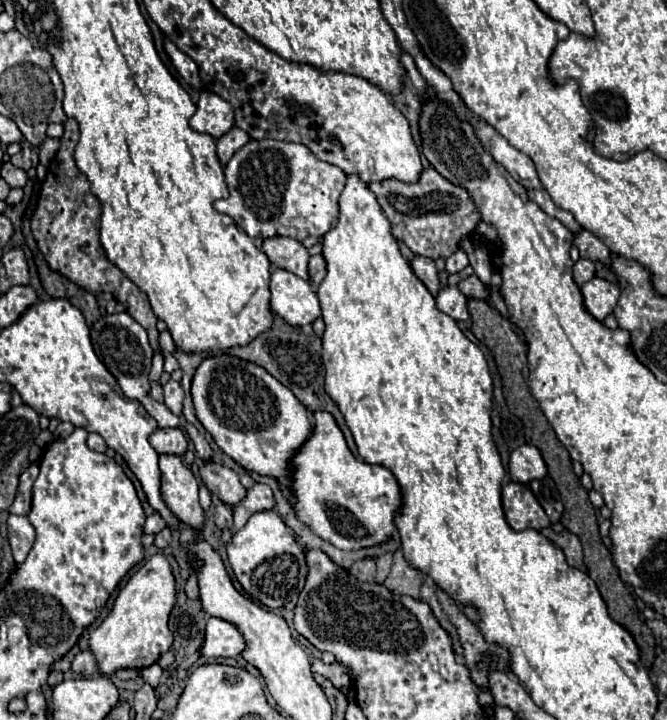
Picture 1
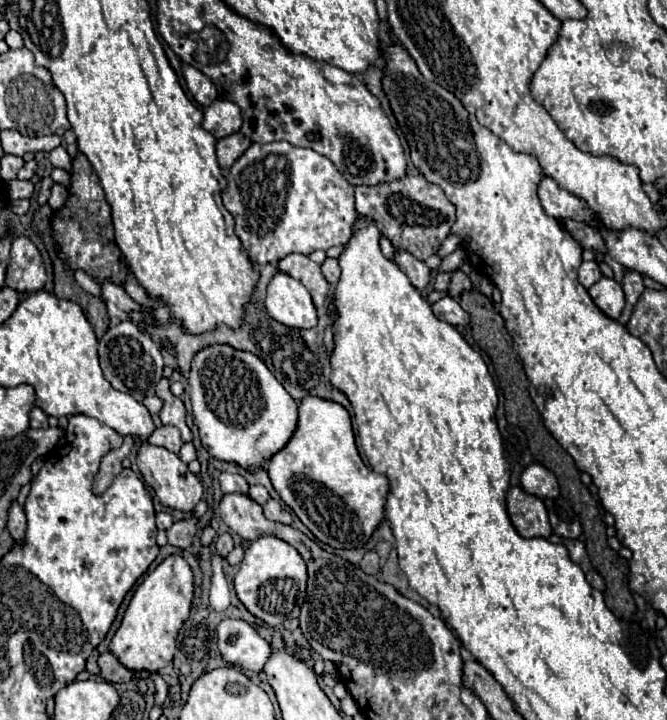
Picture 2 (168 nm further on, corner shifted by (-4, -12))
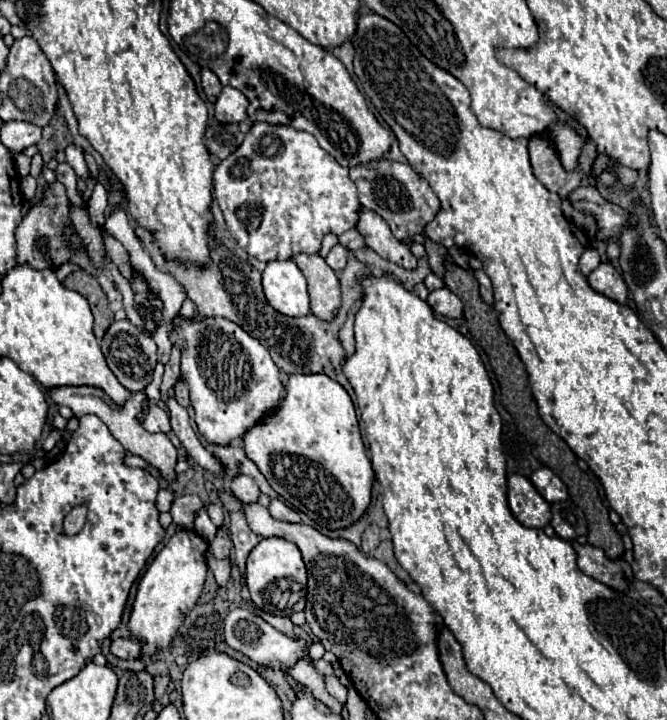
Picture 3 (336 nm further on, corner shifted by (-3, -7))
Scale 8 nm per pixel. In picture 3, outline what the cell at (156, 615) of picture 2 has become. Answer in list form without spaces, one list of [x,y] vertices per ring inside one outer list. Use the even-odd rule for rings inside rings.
[[[178,531],[170,537],[170,541],[142,575],[128,621],[128,631],[144,645],[140,647],[142,657],[152,657],[160,649],[166,649],[172,643],[184,617],[194,609],[206,579],[206,549],[208,543],[194,531]]]

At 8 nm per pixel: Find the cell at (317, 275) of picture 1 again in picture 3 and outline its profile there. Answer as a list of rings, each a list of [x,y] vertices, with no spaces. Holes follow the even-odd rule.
[[[334,245],[326,257],[326,263],[338,273],[346,267],[346,257],[348,257],[348,249],[344,249],[342,245]]]

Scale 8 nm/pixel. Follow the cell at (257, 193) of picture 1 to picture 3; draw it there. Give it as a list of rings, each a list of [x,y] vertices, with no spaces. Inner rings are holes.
[[[258,123],[252,127],[244,143],[228,155],[214,171],[214,197],[224,213],[228,231],[238,245],[258,261],[292,259],[298,253],[318,253],[324,235],[342,235],[358,225],[360,201],[356,185],[348,177],[348,169],[340,167],[332,155],[316,143],[316,139],[304,131],[292,131],[292,127],[272,127]]]

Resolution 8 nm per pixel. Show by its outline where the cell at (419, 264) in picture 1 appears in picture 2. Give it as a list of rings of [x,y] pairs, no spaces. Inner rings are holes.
[[[395,250],[393,262],[409,276],[411,284],[413,284],[417,290],[423,290],[423,288],[429,284],[429,268],[425,266],[425,262],[417,260],[417,258],[411,256],[409,252],[405,252],[405,250]]]

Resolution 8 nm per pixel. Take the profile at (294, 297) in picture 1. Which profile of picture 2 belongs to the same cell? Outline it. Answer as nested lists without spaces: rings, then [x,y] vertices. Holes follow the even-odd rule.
[[[277,272],[265,296],[265,308],[271,318],[291,328],[313,328],[317,324],[317,312],[307,288],[289,274]]]

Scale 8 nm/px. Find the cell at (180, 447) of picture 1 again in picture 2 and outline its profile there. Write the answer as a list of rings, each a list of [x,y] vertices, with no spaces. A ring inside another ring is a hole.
[[[175,426],[155,428],[147,442],[149,442],[149,444],[155,444],[155,446],[163,446],[163,448],[167,448],[169,452],[179,452],[179,448],[183,446],[183,440],[181,440],[179,430],[177,430]]]

